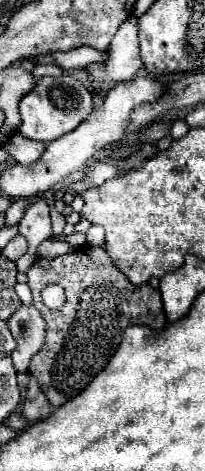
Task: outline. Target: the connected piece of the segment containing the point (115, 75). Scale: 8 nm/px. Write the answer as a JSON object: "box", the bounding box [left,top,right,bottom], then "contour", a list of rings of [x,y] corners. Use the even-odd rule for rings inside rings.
{"box":[86,18,142,82],"contour":[[[128,18],[120,24],[110,46],[106,48],[106,60],[94,62],[86,70],[94,82],[128,82],[142,68],[138,50],[138,22]]]}

